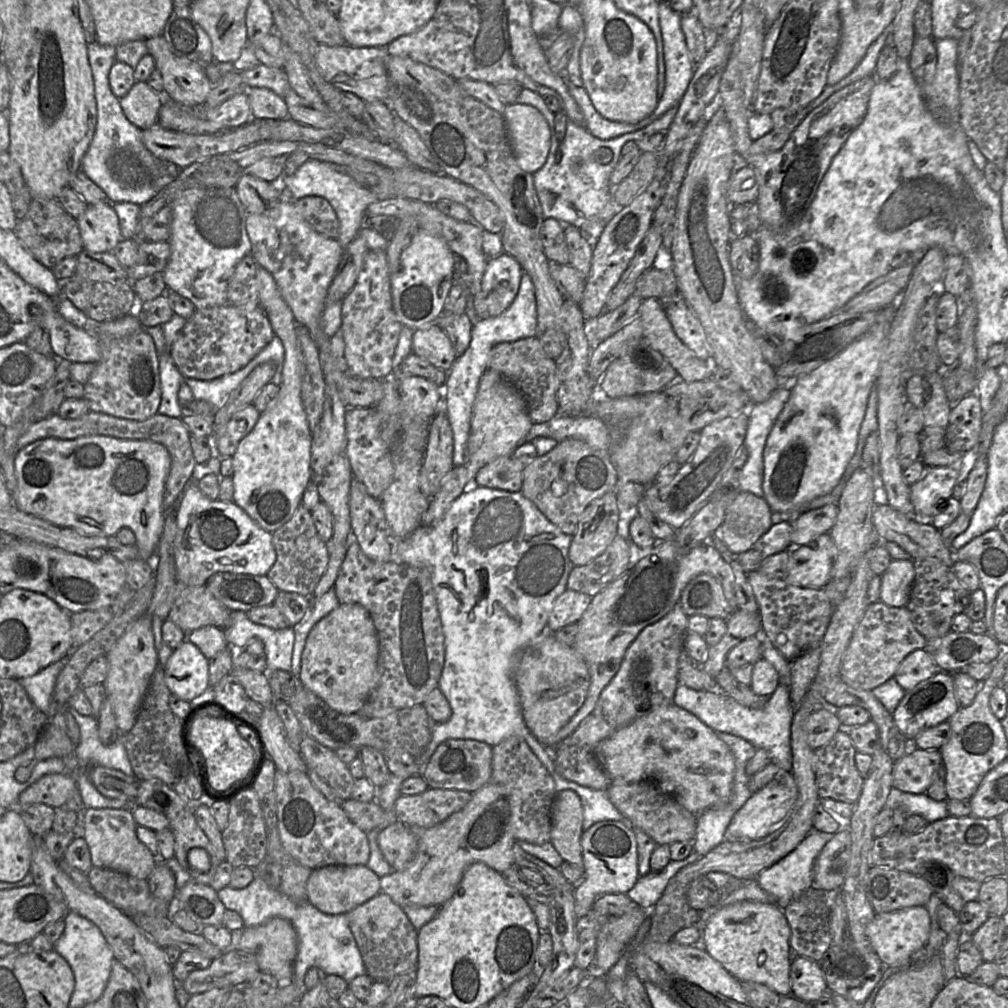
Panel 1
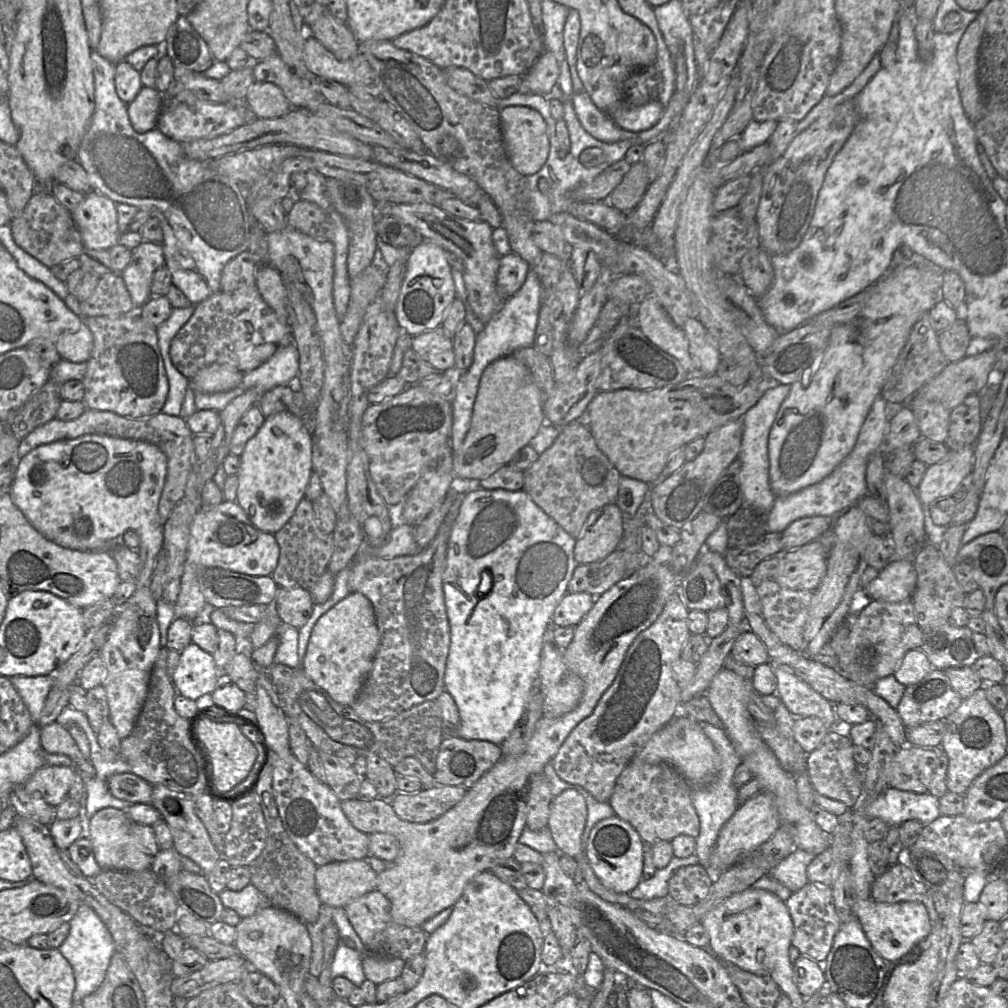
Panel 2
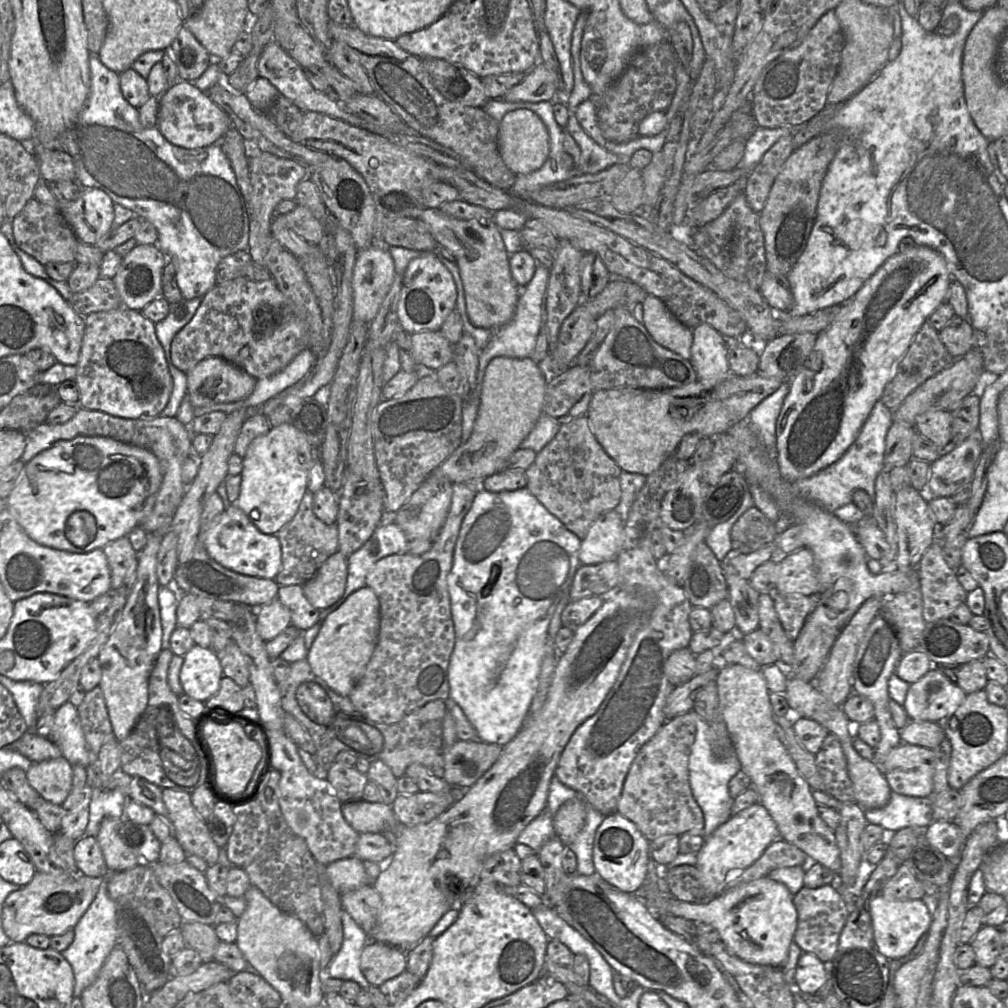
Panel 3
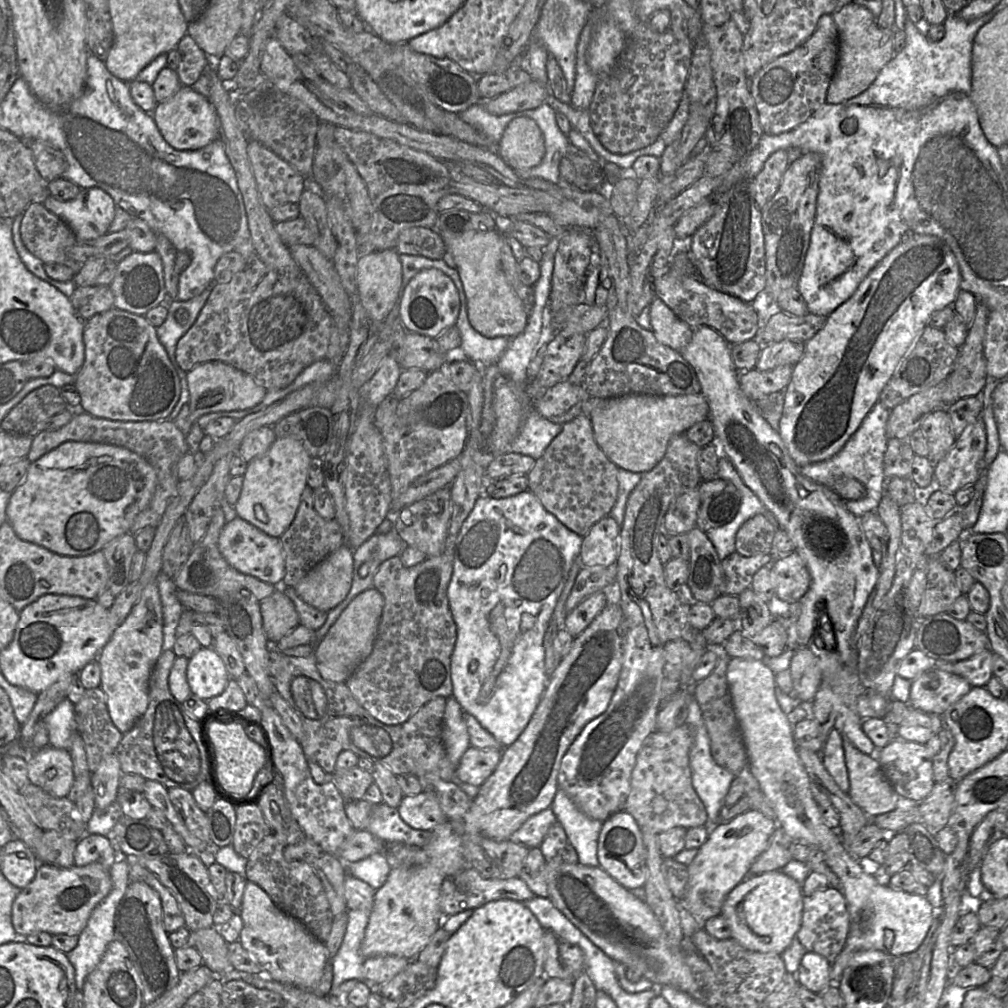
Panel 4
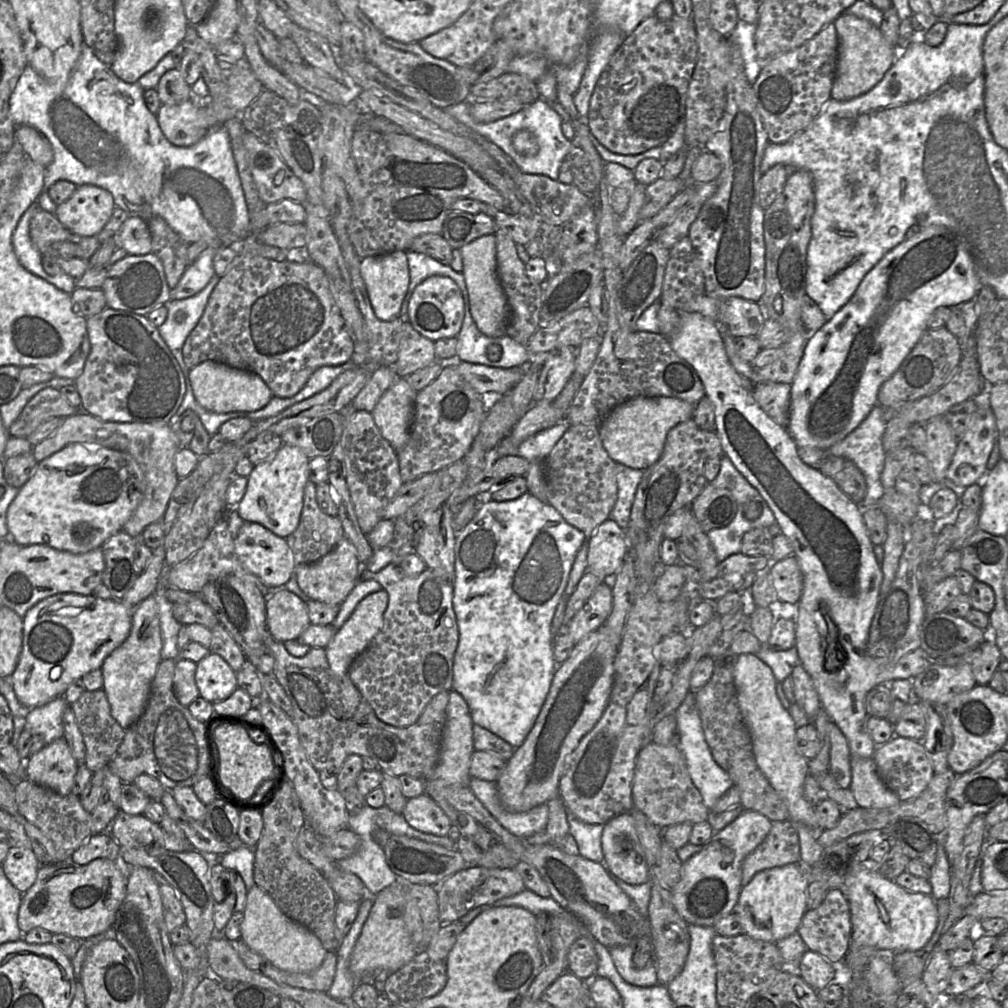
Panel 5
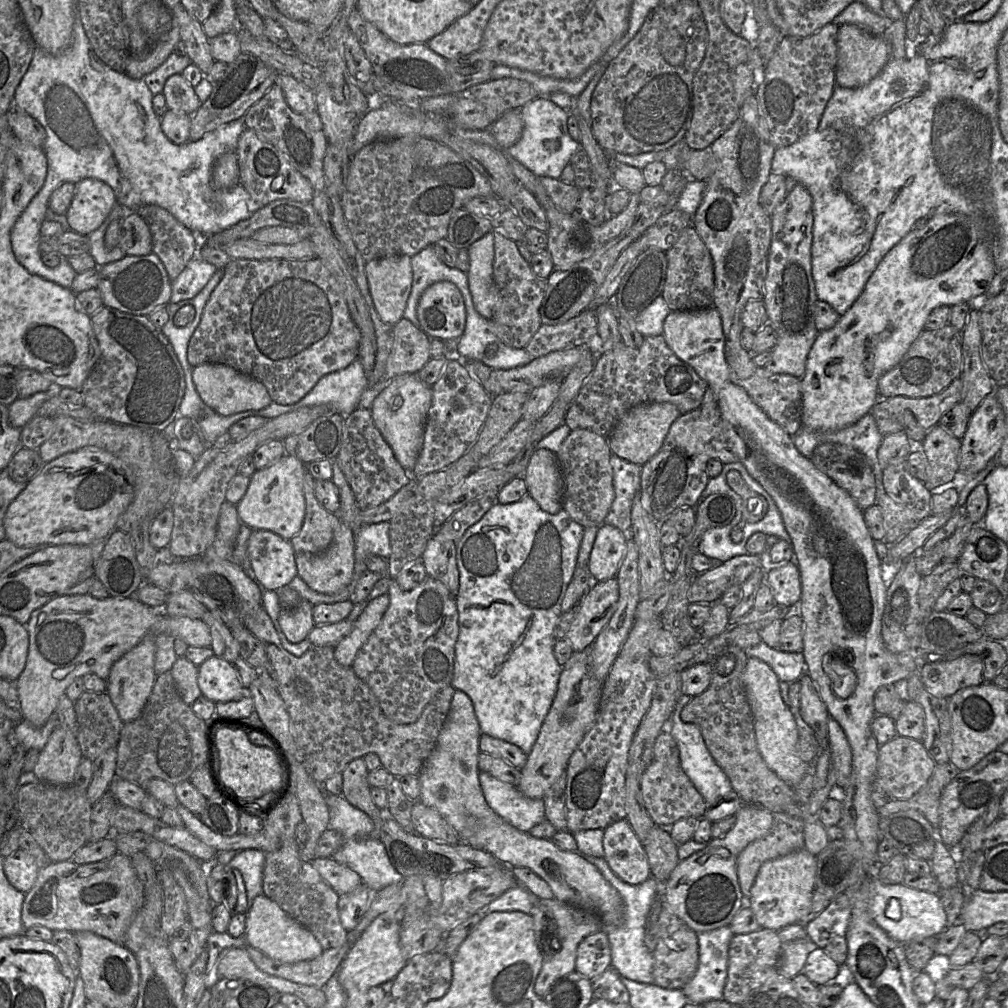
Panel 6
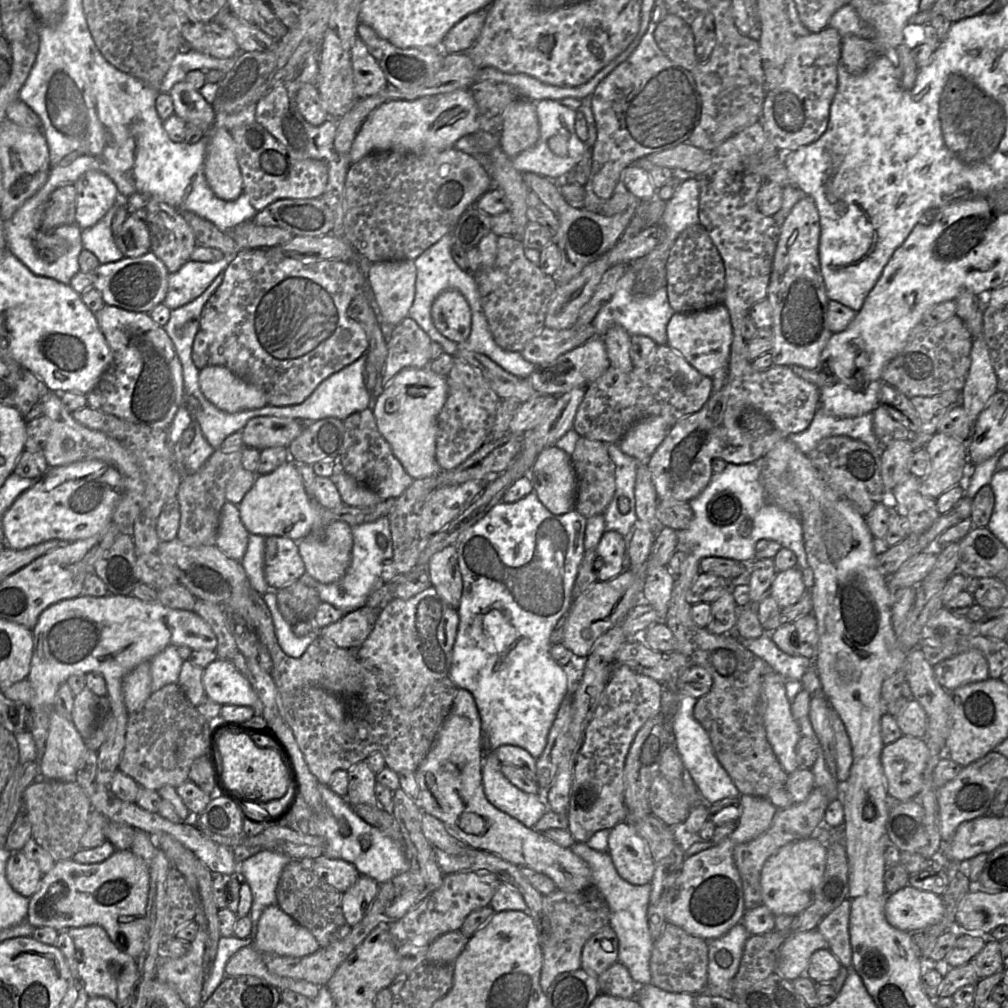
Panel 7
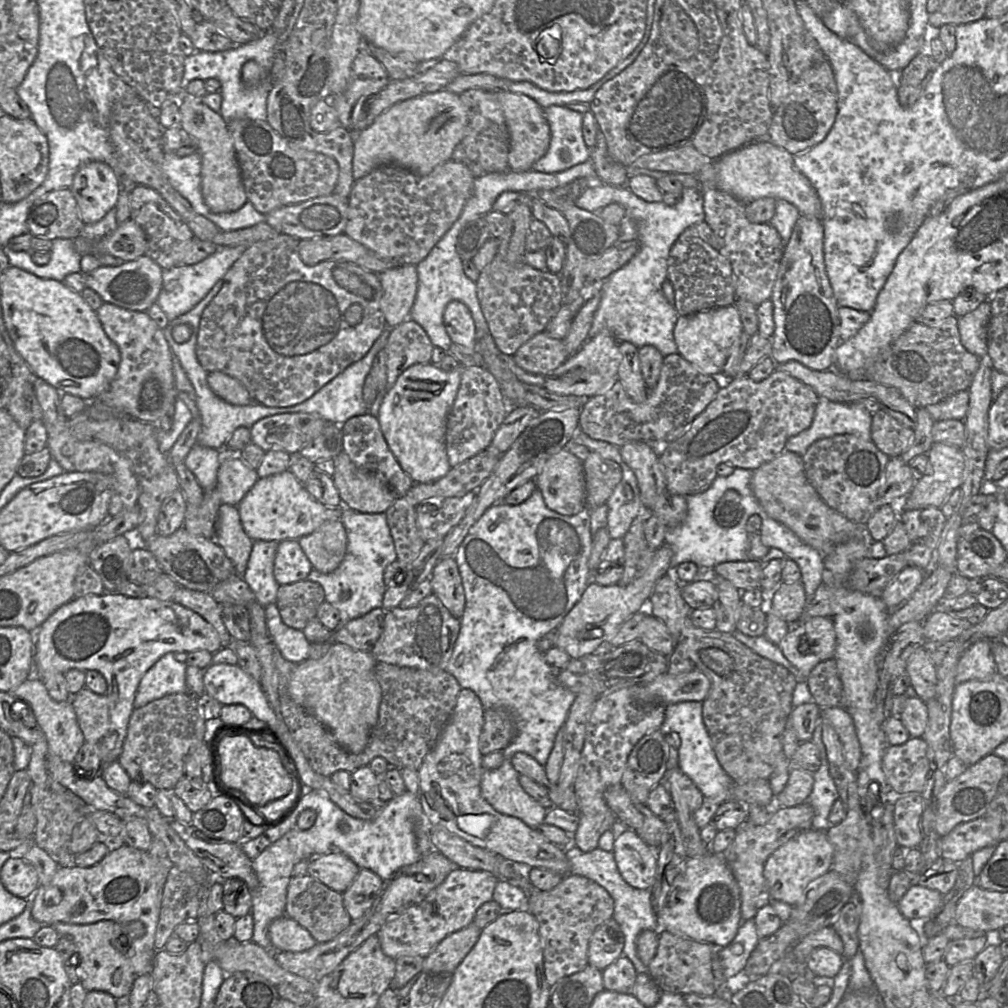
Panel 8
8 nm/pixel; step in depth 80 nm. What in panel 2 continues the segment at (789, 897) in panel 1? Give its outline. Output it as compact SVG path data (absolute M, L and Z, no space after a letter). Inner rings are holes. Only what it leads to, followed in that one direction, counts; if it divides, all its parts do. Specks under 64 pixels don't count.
M794 848L787 857L770 870L769 875L792 893L797 892L809 882L807 868L815 856L806 850Z

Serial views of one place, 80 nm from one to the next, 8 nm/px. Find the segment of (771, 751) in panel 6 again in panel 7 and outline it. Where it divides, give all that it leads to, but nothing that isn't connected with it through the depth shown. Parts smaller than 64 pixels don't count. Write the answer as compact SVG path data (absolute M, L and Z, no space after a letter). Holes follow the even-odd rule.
M776 671L766 674L761 689L762 717L766 737L787 774L799 768L796 745L801 737L788 701L785 681Z

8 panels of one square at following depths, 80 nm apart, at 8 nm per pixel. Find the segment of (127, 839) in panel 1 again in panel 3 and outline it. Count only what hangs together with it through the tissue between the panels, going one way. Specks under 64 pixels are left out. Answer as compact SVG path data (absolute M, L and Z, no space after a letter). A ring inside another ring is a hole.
M105 817L96 836L109 872L120 872L146 863L123 843L119 835L121 821L120 818Z

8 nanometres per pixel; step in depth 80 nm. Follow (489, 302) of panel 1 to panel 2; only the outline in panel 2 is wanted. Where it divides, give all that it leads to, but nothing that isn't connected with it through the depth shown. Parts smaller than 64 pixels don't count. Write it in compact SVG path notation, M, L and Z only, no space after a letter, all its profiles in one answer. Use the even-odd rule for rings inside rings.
M509 253L500 258L496 288L504 301L522 287L530 269L529 263L516 253Z

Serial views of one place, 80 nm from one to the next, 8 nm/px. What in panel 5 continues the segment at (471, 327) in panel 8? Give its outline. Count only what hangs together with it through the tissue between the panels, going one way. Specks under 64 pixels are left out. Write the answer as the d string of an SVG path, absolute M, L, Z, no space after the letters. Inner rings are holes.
M430 276L414 289L408 304L407 320L424 337L436 341L457 337L465 314L464 300L458 285L446 276Z

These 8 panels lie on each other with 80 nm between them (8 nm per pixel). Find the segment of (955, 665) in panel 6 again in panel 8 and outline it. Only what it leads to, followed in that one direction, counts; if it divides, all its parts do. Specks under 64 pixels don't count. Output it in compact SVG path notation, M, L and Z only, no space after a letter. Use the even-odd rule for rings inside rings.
M979 640L962 654L957 665L956 684L970 680L989 679L997 672L991 651L991 641Z

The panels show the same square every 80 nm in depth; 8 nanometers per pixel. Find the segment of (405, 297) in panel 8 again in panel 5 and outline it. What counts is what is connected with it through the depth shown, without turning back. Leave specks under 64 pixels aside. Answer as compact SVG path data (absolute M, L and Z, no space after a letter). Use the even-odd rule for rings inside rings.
M406 252L365 257L360 273L376 317L382 321L398 317L410 282Z

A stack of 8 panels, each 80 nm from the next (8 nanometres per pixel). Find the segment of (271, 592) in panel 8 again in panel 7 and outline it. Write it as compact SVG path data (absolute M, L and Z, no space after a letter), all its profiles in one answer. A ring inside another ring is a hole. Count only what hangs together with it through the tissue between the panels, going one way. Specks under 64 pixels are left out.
M250 534L248 547L241 561L251 587L260 595L270 590L264 576L265 538L264 536Z

